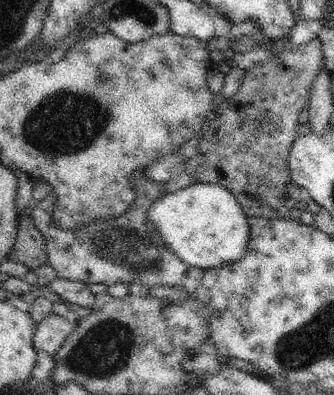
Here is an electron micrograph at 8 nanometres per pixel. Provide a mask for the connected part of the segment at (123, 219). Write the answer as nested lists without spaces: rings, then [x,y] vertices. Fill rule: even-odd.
[[[144,180],[144,186],[140,188],[134,184],[134,204],[123,215],[109,221],[92,223],[79,231],[64,231],[53,221],[56,207],[54,192],[41,203],[35,203],[31,217],[44,235],[49,264],[56,270],[57,276],[71,281],[84,281],[88,285],[113,285],[116,282],[140,283],[152,288],[181,285],[189,264],[182,262],[167,248],[153,223],[147,218],[152,202],[166,195],[162,194],[162,188],[162,184],[152,184],[150,180]]]

